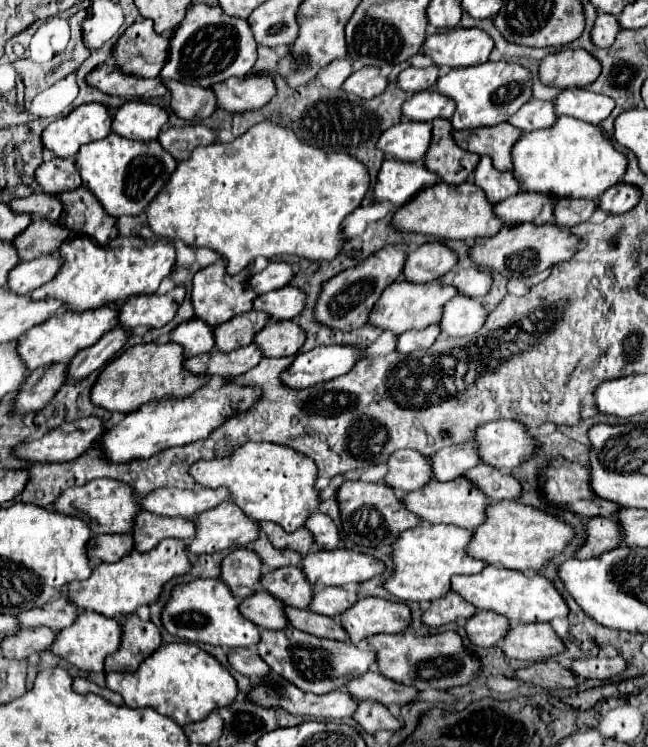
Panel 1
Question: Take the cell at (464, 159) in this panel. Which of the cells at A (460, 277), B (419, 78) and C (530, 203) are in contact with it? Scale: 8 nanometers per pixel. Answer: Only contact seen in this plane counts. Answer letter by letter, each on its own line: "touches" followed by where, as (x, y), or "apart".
A: apart
B: apart
C: apart

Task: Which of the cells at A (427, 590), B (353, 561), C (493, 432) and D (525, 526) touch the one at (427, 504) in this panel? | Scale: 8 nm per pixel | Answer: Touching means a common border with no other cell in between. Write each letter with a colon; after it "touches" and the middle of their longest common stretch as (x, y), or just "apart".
A: touches (447, 523)
B: apart
C: apart
D: touches (484, 518)

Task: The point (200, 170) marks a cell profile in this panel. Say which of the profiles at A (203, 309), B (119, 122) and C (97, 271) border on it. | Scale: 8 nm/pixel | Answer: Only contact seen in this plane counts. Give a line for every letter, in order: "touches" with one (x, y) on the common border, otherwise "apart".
A: touches (232, 274)
B: apart
C: touches (164, 239)

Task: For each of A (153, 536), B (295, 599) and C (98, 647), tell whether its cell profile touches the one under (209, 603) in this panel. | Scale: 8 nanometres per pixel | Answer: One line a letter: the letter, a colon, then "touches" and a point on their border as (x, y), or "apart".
A: apart
B: apart
C: apart

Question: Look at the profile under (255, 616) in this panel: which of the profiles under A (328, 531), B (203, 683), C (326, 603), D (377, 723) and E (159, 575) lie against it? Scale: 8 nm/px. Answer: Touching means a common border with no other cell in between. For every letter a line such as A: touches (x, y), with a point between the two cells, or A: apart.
A: apart
B: apart
C: apart
D: apart
E: apart

